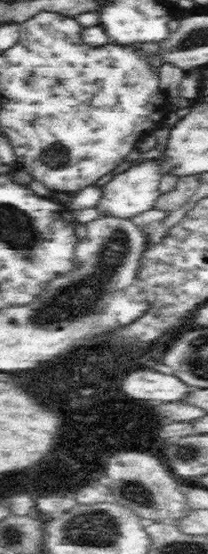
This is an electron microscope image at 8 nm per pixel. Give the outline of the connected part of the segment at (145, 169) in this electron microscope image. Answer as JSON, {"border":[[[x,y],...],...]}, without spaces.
{"border":[[[149,160],[137,163],[129,167],[121,174],[117,174],[101,188],[101,199],[97,202],[94,209],[101,216],[113,215],[121,219],[133,219],[145,211],[154,209],[156,199],[162,194],[159,185],[162,181],[159,163]]]}

